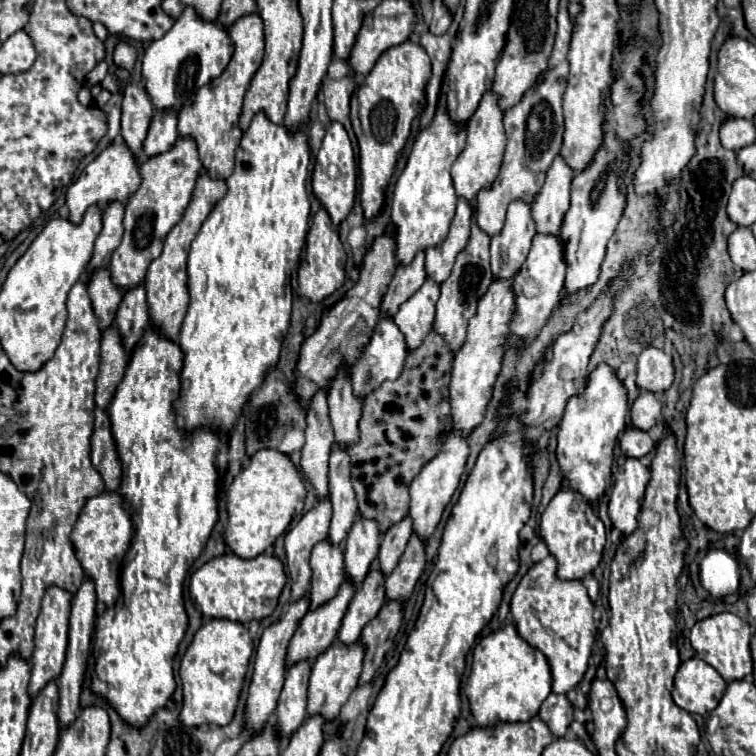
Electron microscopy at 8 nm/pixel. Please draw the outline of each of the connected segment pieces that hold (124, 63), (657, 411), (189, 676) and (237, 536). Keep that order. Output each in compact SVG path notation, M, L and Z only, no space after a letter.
M121 42L117 44L115 48L115 54L113 54L113 62L119 66L119 68L125 68L125 70L131 70L133 64L135 64L135 48Z
M643 390L631 404L631 422L635 428L647 432L649 428L653 428L657 422L663 420L661 410L663 410L663 404L655 398L655 394Z
M209 620L201 626L185 650L179 666L179 678L183 684L183 708L179 714L181 724L191 728L203 724L227 726L235 714L251 654L253 642L245 624L231 620Z
M261 450L255 452L249 460L249 466L245 470L241 470L233 484L229 486L229 494L227 494L227 512L229 512L229 522L225 528L225 544L229 546L229 550L245 560L251 560L259 554L263 554L269 546L273 546L273 542L287 530L287 526L291 524L291 520L295 515L295 510L302 510L307 496L305 484L297 472L297 468L293 466L293 462L277 452L277 450Z

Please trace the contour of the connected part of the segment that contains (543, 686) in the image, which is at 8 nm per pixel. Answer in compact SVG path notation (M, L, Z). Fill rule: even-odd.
M513 624L481 638L473 652L473 668L465 694L477 724L497 724L497 720L531 720L543 700L551 694L551 670L547 658L531 648Z

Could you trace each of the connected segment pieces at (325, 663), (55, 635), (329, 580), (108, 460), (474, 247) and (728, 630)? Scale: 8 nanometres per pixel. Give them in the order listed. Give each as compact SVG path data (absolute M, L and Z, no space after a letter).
M333 642L327 648L327 652L323 652L313 662L313 670L311 670L311 678L309 678L309 692L307 692L307 716L313 716L313 712L317 712L317 716L325 716L325 722L337 720L341 706L347 702L349 694L357 686L361 664L363 664L363 646L359 642L355 642L351 646Z
M49 586L43 602L41 612L35 624L35 650L31 656L31 680L29 680L29 694L37 696L37 692L53 678L61 674L61 666L65 662L65 650L67 650L67 630L69 630L69 608L71 608L71 592L59 586Z
M327 540L319 542L311 552L311 588L309 588L309 610L319 608L337 596L341 584L345 582L343 574L343 552L339 546L331 546Z
M103 408L95 410L95 432L91 436L91 460L105 480L107 490L117 490L121 482L121 460L117 460L117 444L113 444L113 432L109 414Z
M475 222L471 224L471 238L467 248L457 256L451 276L441 284L441 296L437 302L437 316L435 316L435 332L445 340L445 346L451 352L457 352L465 342L465 332L471 316L477 312L477 300L487 292L493 276L489 270L489 236L481 232Z
M731 612L709 616L705 620L699 620L691 628L691 646L695 648L697 658L711 664L725 678L725 682L743 680L751 676L753 662L751 662L749 640L751 640L751 626Z

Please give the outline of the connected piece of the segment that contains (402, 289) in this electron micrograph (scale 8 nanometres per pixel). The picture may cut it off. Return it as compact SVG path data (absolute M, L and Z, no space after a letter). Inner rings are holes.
M419 252L411 264L407 266L397 266L397 272L389 284L387 294L381 300L381 312L383 316L393 318L399 310L399 306L409 300L425 282L427 274L425 274L425 254Z

